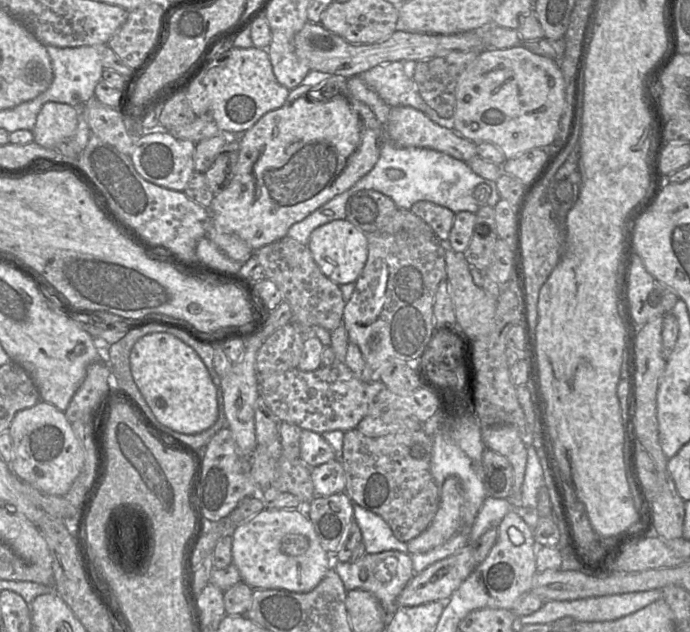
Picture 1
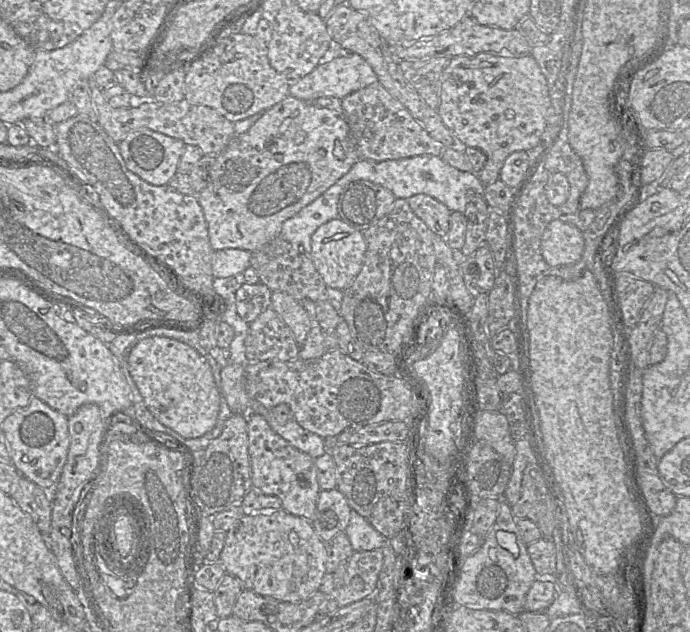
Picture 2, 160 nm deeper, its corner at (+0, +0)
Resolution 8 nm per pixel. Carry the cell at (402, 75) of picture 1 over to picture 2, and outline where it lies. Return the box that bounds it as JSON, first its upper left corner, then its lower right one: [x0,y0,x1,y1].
[289,53,378,101]

